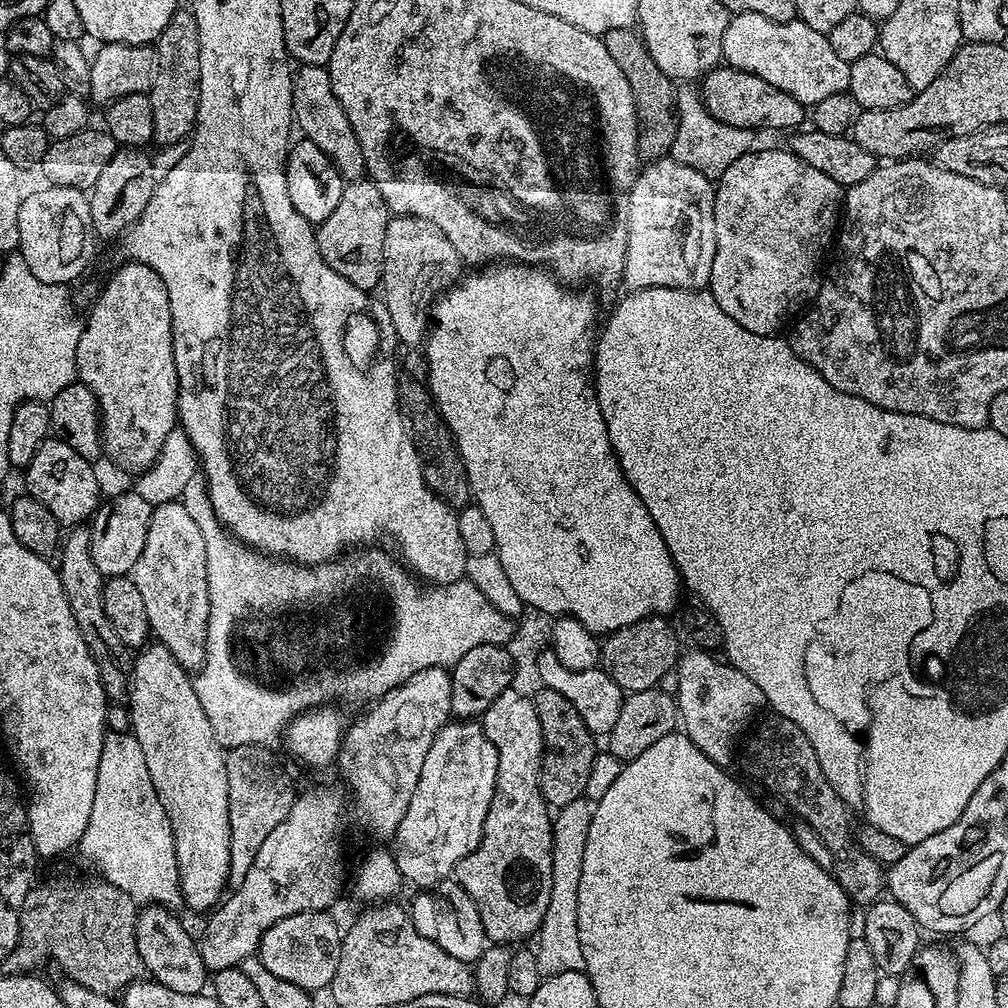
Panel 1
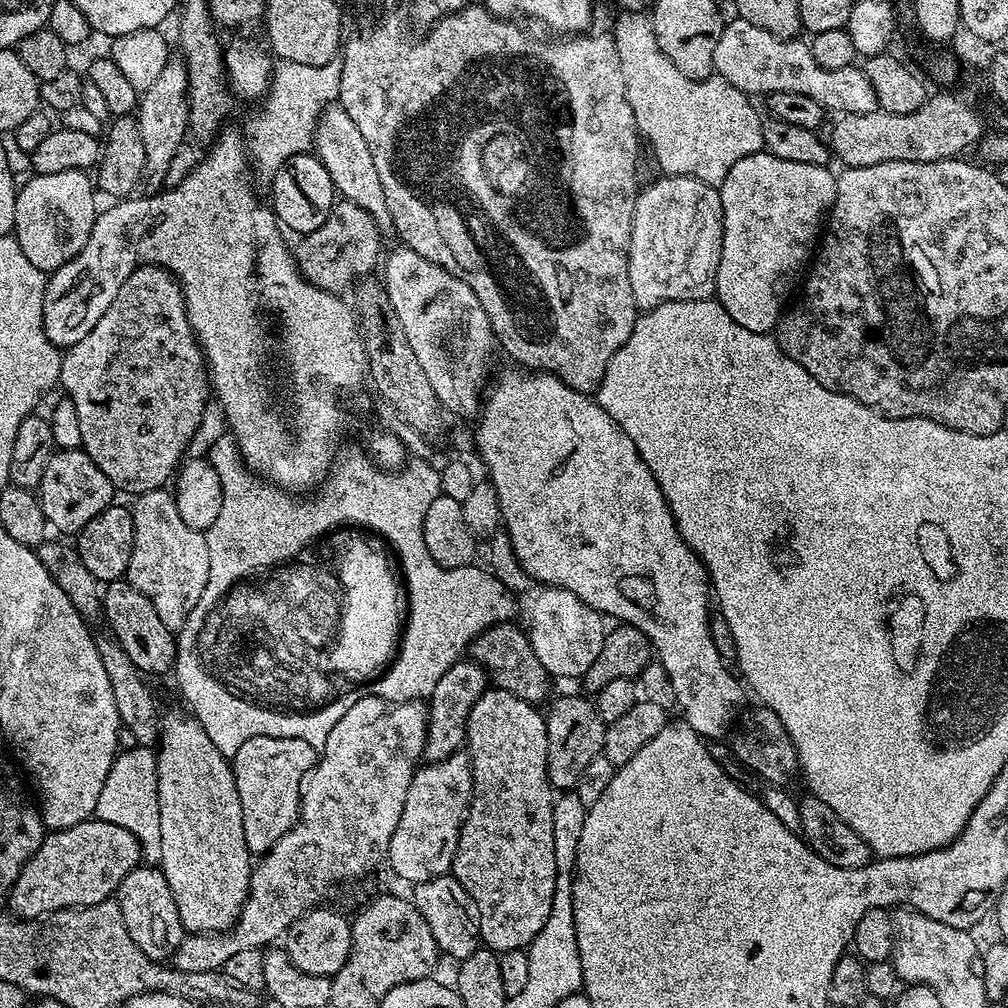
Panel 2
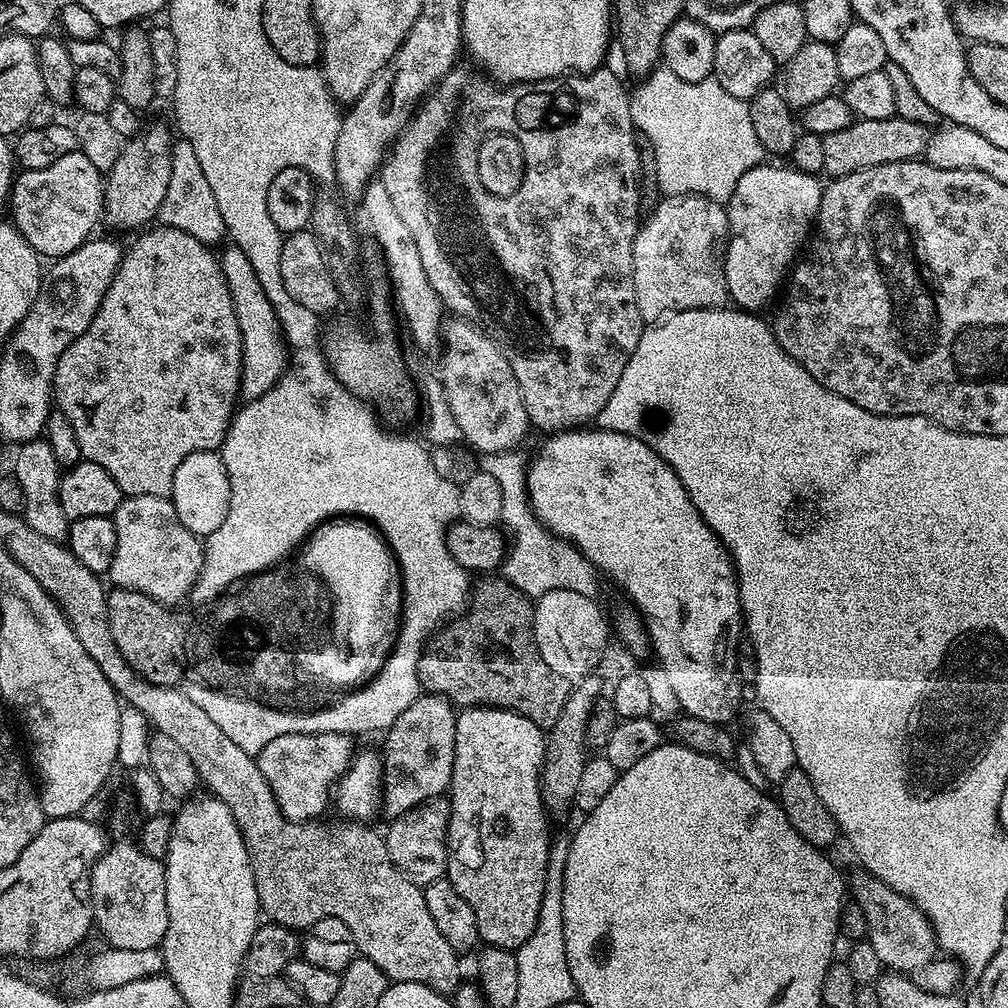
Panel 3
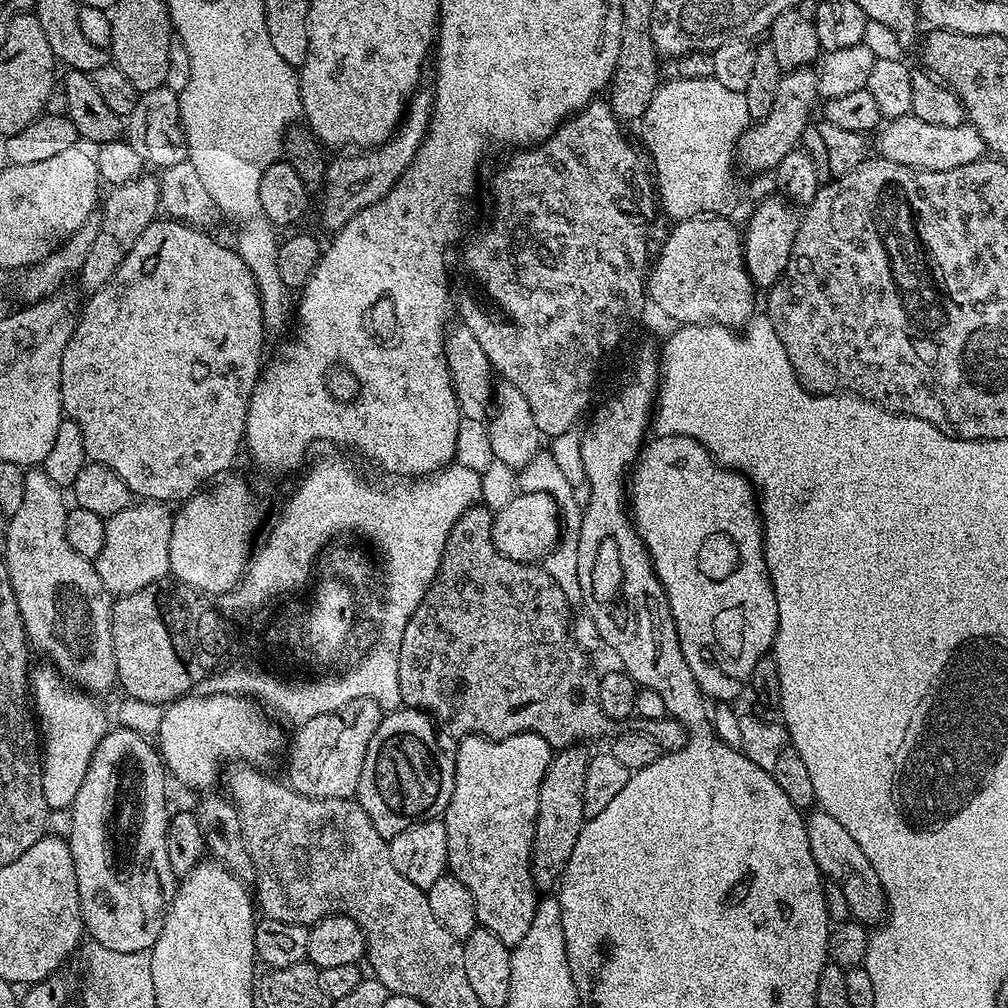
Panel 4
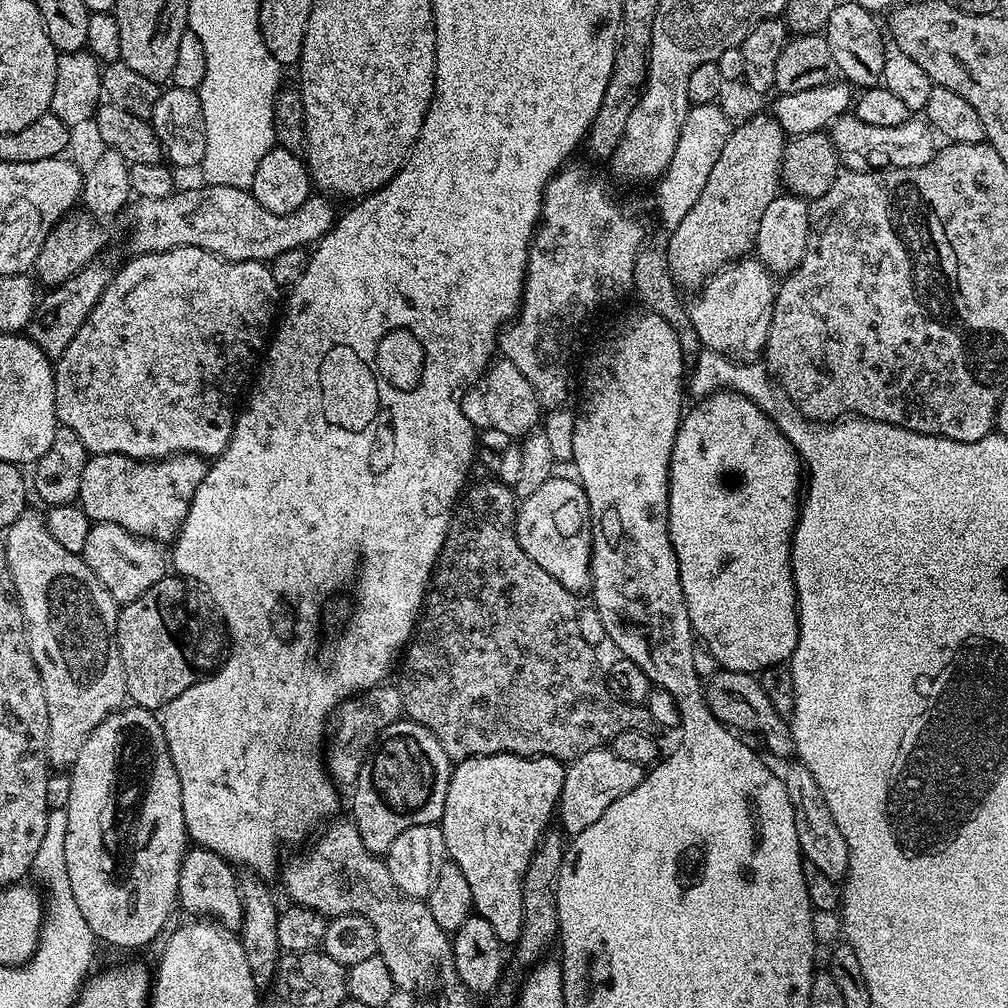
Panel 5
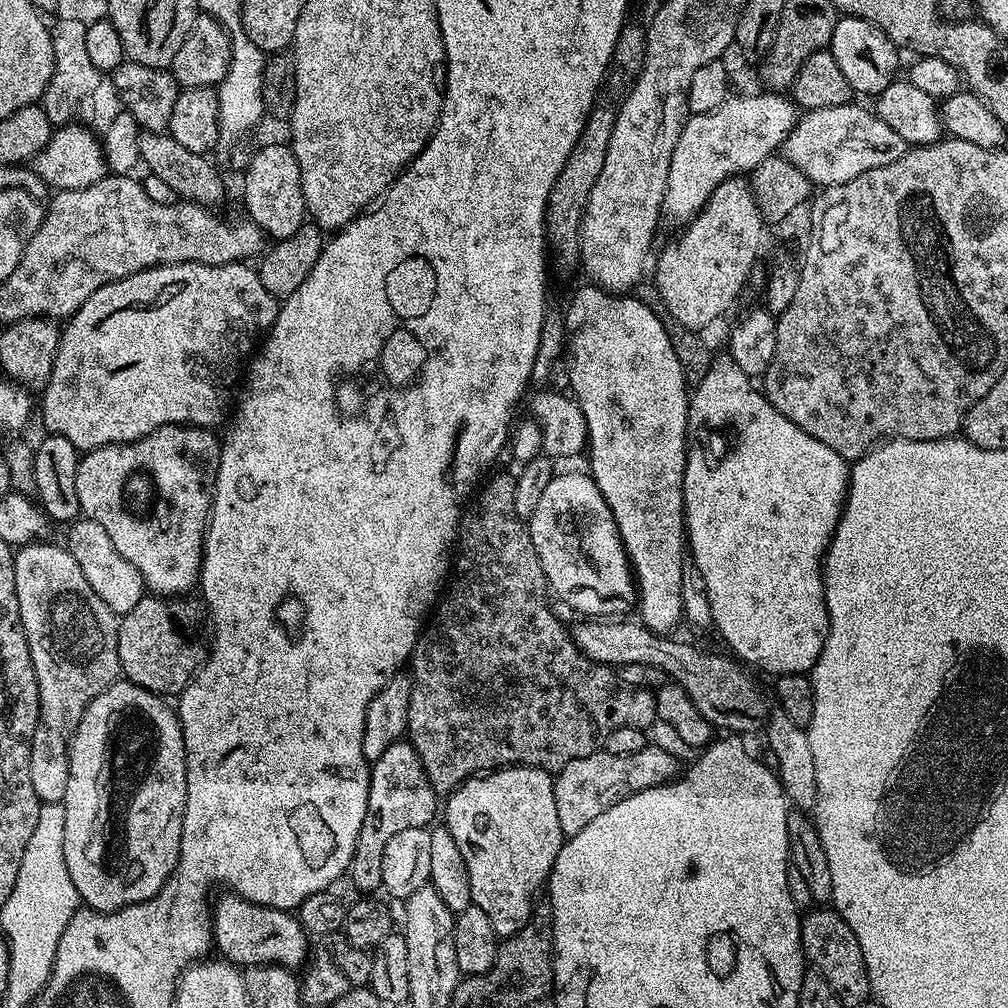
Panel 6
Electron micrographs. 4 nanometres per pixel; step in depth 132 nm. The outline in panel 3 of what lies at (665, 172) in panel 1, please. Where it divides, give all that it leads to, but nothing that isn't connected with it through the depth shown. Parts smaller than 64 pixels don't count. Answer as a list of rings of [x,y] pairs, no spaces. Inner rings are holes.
[[[683,195],[667,196],[659,201],[647,213],[646,219],[641,223],[640,229],[634,238],[634,298],[638,298],[638,314],[646,322],[656,322],[661,318],[682,310],[691,308],[714,308],[723,305],[729,299],[726,278],[724,277],[724,250],[728,242],[728,214],[723,203],[712,200],[710,197]]]

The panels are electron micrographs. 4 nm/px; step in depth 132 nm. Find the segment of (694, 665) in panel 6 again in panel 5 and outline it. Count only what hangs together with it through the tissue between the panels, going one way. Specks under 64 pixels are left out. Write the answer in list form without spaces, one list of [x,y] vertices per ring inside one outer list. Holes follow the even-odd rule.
[[[717,670],[706,682],[706,699],[714,718],[740,734],[757,732],[768,743],[769,750],[777,756],[777,761],[788,762],[796,756],[791,723],[774,710],[773,703],[753,673]]]

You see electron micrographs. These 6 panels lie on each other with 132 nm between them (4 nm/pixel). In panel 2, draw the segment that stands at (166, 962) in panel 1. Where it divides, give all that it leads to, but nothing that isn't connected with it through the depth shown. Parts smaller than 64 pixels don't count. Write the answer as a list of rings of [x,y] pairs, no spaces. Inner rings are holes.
[[[137,866],[130,874],[126,874],[126,878],[122,878],[115,890],[114,899],[122,910],[122,922],[126,922],[126,930],[130,930],[134,946],[138,946],[142,954],[154,961],[171,961],[186,933],[178,918],[174,894],[159,867]]]

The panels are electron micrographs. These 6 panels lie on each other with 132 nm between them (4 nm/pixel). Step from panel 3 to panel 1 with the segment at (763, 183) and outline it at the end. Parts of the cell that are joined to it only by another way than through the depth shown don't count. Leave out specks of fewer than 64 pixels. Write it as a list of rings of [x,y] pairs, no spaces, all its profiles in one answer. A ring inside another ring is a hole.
[[[753,150],[738,158],[721,174],[718,183],[715,185],[714,238],[716,239],[716,249],[714,250],[714,266],[710,269],[708,288],[714,302],[718,302],[718,306],[722,310],[726,310],[726,314],[730,314],[730,318],[734,318],[734,322],[738,322],[738,326],[742,326],[754,334],[770,336],[779,333],[781,331],[779,328],[784,323],[787,325],[797,313],[807,309],[812,301],[816,299],[817,294],[820,293],[822,283],[820,263],[823,262],[824,255],[826,255],[825,260],[829,255],[834,244],[834,237],[838,232],[838,221],[842,216],[842,186],[838,182],[834,182],[834,178],[826,178],[826,174],[822,174],[822,170],[814,170],[814,166],[806,166],[806,162],[799,160],[790,150],[784,150],[784,152],[758,152]]]

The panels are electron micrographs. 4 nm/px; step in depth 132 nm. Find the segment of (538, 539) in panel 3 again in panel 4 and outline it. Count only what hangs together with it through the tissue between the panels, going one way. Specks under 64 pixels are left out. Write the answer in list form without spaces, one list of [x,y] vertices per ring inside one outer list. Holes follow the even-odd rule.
[[[542,450],[526,464],[524,468],[519,469],[517,475],[517,487],[528,493],[546,493],[554,501],[560,511],[561,519],[561,537],[555,547],[551,549],[544,558],[542,566],[547,570],[554,582],[557,582],[559,589],[566,594],[569,603],[579,603],[583,596],[581,594],[581,583],[578,581],[578,542],[577,536],[581,532],[581,518],[583,516],[583,507],[581,501],[578,502],[574,496],[576,488],[569,484],[556,461],[552,458],[548,450]]]

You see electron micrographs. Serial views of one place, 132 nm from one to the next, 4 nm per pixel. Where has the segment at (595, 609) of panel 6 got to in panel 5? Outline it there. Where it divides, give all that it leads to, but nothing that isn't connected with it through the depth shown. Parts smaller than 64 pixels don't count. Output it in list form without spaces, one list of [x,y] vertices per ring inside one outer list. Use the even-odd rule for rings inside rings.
[[[554,474],[542,482],[534,494],[523,497],[516,510],[516,537],[518,546],[522,546],[522,550],[526,550],[526,554],[530,554],[530,558],[534,558],[534,562],[546,570],[546,574],[558,578],[566,590],[573,594],[589,591],[592,582],[592,519],[584,487],[575,479],[567,480],[560,474]]]

